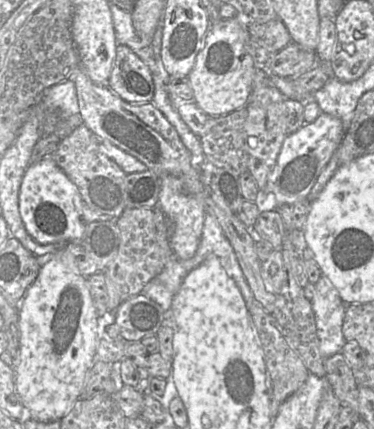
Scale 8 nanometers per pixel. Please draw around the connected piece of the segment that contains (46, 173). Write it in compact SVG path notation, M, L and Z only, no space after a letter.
M53 157L28 165L19 190L19 213L28 234L36 242L58 244L81 239L87 224L83 216L84 204L79 189Z

